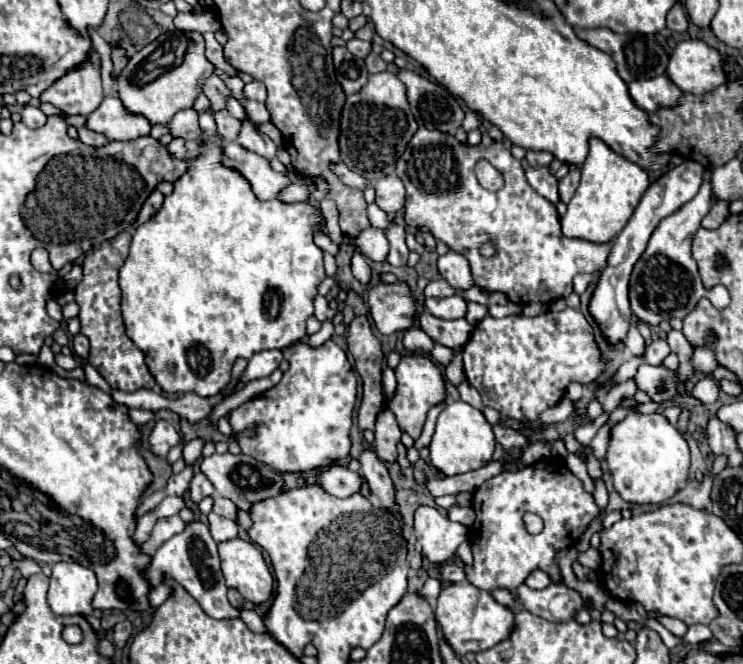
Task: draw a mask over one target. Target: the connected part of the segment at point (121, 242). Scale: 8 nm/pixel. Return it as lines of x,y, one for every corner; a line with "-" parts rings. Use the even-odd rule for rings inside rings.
130,231
118,233
110,243
102,243
94,251
84,255
84,277
76,285
76,303
80,305
80,323
82,335
90,339
90,357
88,363
96,367
96,371
110,383
114,389
122,391
138,391
138,389
154,389
156,379
146,367
144,353
128,339
124,333
124,321
120,315
120,287
118,287
118,269
124,265
128,257
132,235

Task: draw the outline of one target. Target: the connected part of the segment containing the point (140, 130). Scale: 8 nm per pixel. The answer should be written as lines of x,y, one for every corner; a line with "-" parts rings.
106,97
100,107
86,117
86,127
104,133
110,141
132,141
150,133
150,123
144,117
124,111
118,97

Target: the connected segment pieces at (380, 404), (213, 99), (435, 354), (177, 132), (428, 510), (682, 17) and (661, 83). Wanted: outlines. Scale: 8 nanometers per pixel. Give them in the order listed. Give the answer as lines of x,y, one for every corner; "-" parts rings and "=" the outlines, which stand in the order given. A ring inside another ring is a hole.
358,315
352,319
350,329
348,329
348,351
356,359
356,371
360,373
363,384
363,396
358,409
358,427
360,427
360,431
374,429
374,421
376,421
378,413
386,407
386,395
384,395
384,387
382,387
384,353
382,353
382,345
378,341
378,337
372,333
368,317
=
210,75
210,79
206,79
202,91
210,99
210,109
212,111
218,111
218,109
226,107
226,99
230,97
230,91
218,75
=
436,343
430,355
432,355
432,359
434,359
436,363
440,363
440,365
446,367
446,365
450,365
450,361
452,361
452,357
454,357
454,351
452,351
450,347
444,347
444,345
=
194,109
178,111
166,127
174,139
188,141
188,139
198,139
202,135
202,129
198,125
198,113
=
420,505
414,513
414,533
422,555
432,563
446,563
454,557
458,545
468,539
468,529
448,519
436,507
=
676,3
668,13
668,29
678,31
678,33
684,33
688,29
688,17
680,3
=
664,75
628,83
628,91
636,107
640,107
646,113
672,107
680,95
680,89

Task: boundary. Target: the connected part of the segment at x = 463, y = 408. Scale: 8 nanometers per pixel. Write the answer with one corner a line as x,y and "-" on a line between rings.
458,399
448,403
438,415
436,431
430,441
430,461
444,475
460,475
460,473
468,473
484,467
492,459
494,447
496,447
496,441
494,441
492,425
486,421
484,413
468,405
466,401

